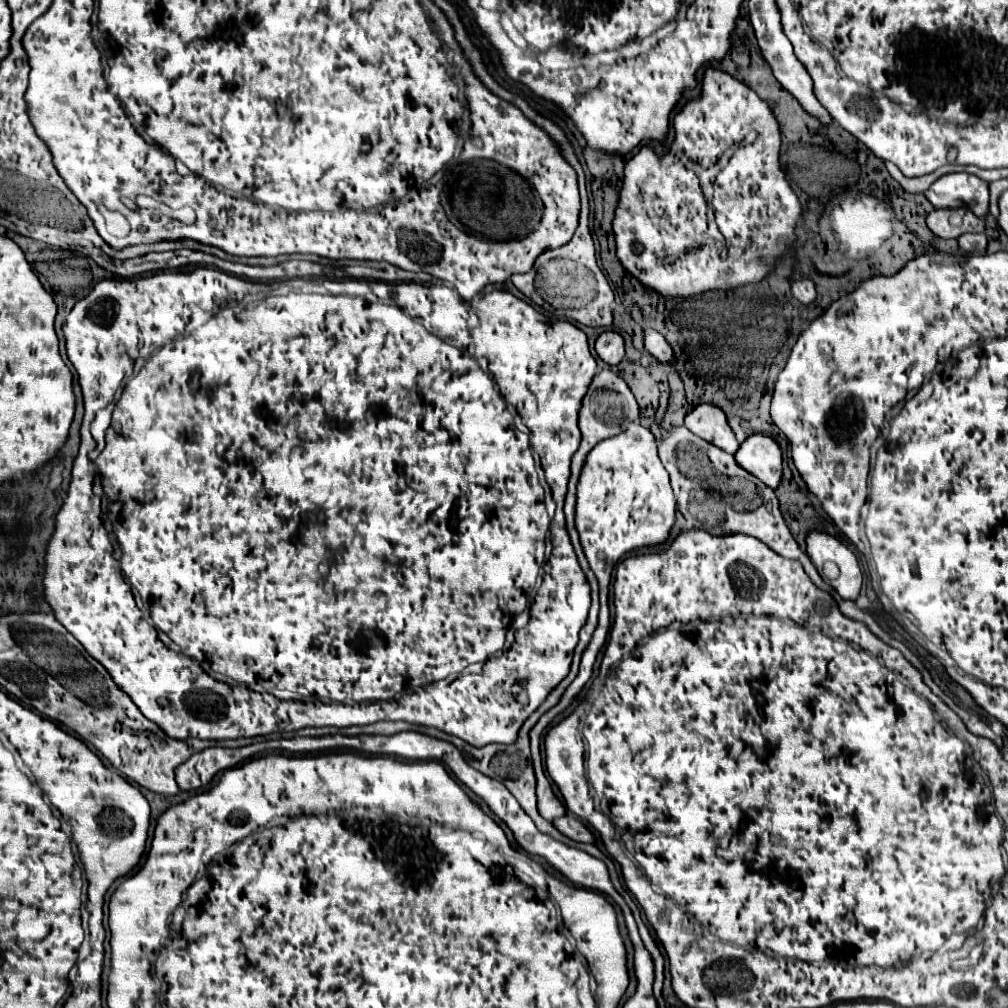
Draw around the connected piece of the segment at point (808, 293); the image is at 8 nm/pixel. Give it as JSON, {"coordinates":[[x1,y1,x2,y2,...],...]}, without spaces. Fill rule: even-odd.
{"coordinates":[[798,279,798,281,794,281,792,283,792,295,804,305,812,303,816,299,816,285,814,285,814,281,812,279]]}

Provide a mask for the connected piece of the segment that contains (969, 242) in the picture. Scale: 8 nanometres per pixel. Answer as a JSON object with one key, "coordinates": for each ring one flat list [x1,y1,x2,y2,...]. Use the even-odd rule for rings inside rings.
{"coordinates":[[964,233,958,237,960,249,966,253,984,253,988,239,984,233]]}

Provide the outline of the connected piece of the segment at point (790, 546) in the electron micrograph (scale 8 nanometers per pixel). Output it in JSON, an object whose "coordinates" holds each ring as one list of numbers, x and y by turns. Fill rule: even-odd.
{"coordinates":[[686,427,672,429,658,445,658,455,662,459,664,469,670,473,670,483,674,489,674,495,678,499,678,507,682,515,686,517,686,525,706,529,714,535,732,535,732,533,744,533,760,539,766,543,772,551,776,551,782,557,796,559,802,563,808,577,824,591,834,591,828,587,822,577,818,575,816,567,808,559,808,555,798,547,794,541,790,529,784,523,784,517,780,513,780,503,776,493,764,485,758,477,742,469,732,455,726,451,712,447,704,439,692,435],[696,445,704,447,708,465,696,465]]}

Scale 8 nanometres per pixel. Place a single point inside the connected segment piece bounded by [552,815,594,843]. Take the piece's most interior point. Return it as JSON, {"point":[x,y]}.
{"point":[570,826]}

